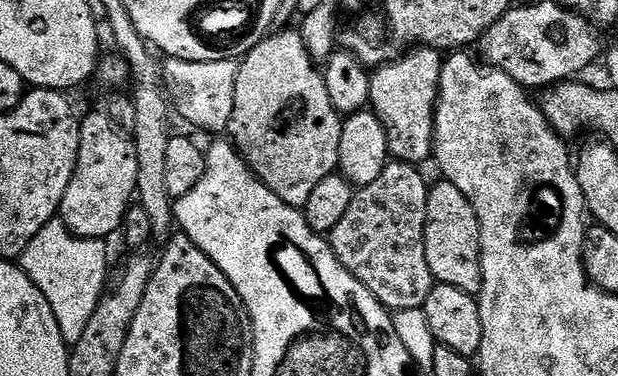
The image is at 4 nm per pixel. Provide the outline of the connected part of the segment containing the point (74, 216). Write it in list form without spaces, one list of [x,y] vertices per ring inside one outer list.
[[[103,112],[88,114],[79,119],[80,147],[76,166],[60,205],[59,221],[65,230],[78,238],[107,239],[107,234],[119,231],[128,207],[136,194],[136,155],[129,139],[115,134],[115,123]]]

